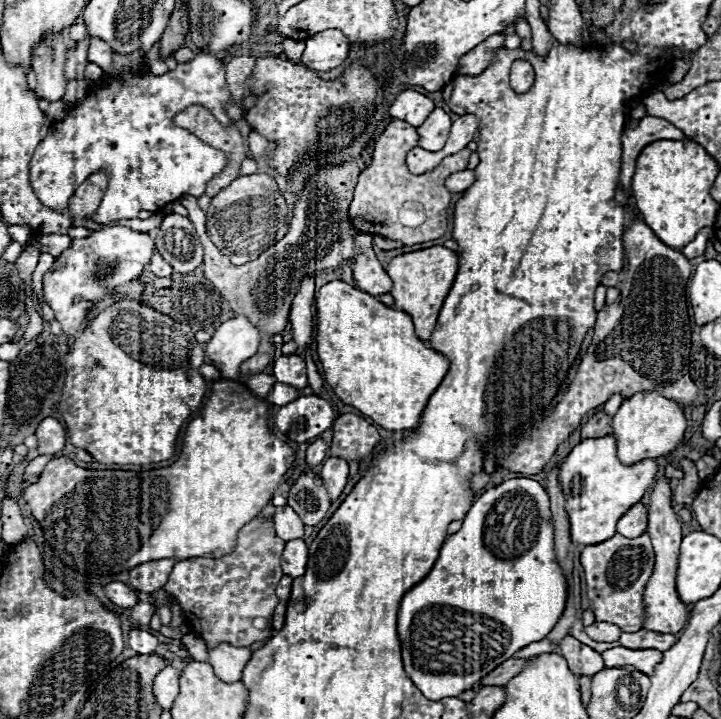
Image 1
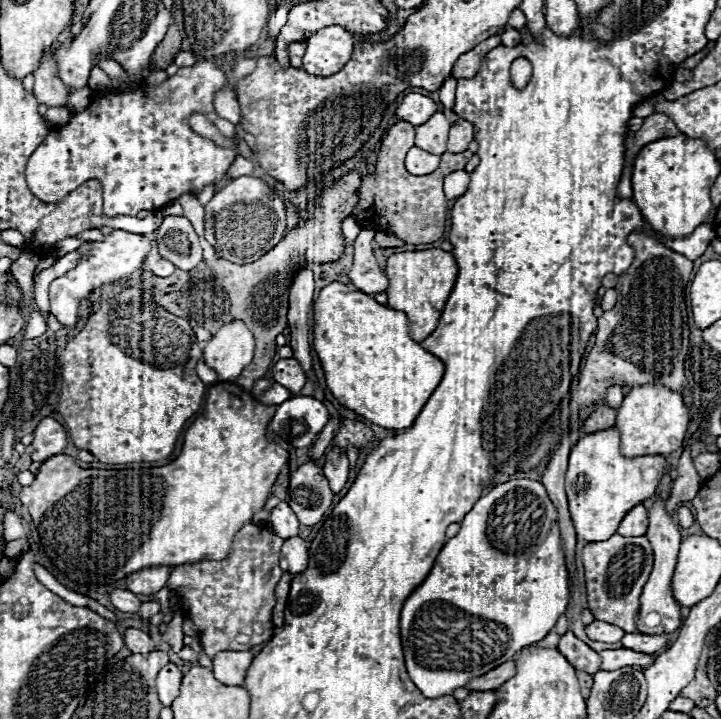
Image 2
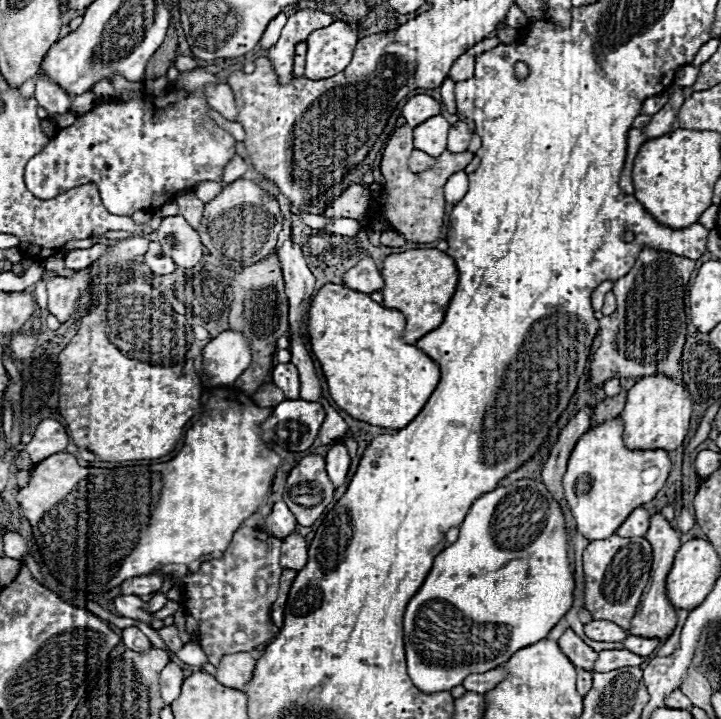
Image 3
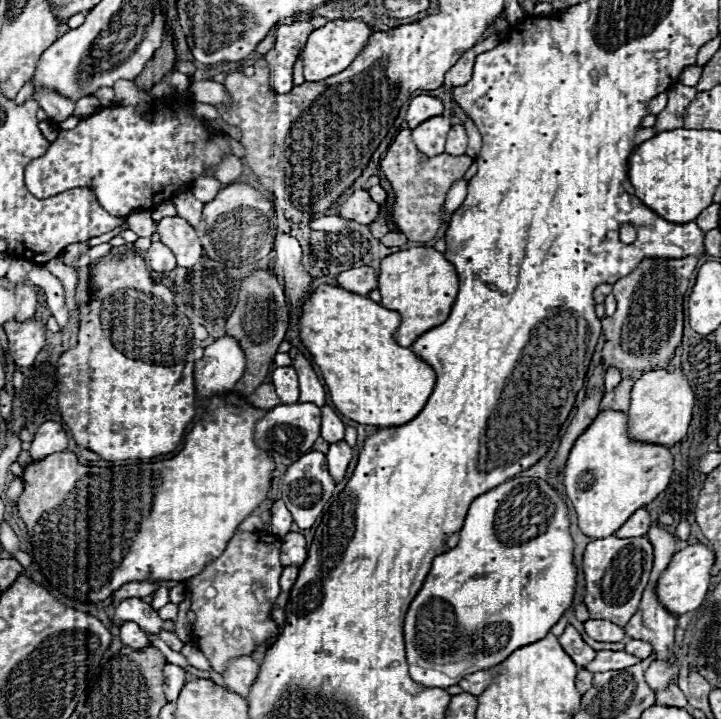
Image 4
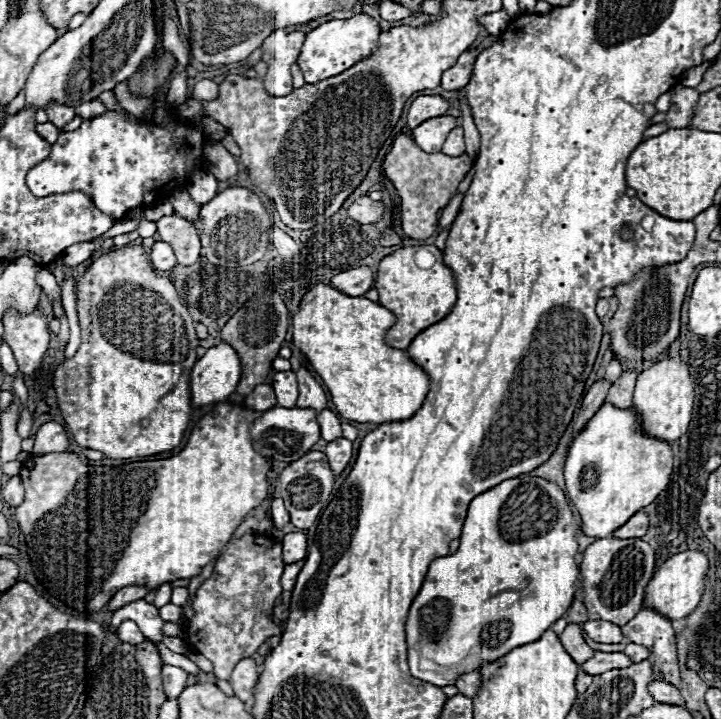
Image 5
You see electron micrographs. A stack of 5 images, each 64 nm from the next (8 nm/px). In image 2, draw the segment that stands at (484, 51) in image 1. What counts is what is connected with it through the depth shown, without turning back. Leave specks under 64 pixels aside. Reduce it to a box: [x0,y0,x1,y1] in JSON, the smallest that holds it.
[452,36,500,78]

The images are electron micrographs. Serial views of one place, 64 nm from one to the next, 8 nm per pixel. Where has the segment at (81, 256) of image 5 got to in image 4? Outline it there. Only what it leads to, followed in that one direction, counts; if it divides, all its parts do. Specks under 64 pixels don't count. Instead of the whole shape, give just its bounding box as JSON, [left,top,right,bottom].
[62,244,90,266]

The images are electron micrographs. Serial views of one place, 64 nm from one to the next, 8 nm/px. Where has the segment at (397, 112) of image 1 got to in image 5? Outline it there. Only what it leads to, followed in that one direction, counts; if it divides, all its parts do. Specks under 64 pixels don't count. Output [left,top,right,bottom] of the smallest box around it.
[408,96,448,128]

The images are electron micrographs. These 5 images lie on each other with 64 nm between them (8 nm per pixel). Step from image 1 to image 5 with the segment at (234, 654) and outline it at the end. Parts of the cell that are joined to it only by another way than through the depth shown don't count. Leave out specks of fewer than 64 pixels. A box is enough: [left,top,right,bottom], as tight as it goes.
[230,658,258,700]

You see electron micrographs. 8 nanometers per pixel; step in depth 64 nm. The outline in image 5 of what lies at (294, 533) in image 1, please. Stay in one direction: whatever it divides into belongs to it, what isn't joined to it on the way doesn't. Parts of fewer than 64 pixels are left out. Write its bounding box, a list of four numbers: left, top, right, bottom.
[270,498,290,528]

